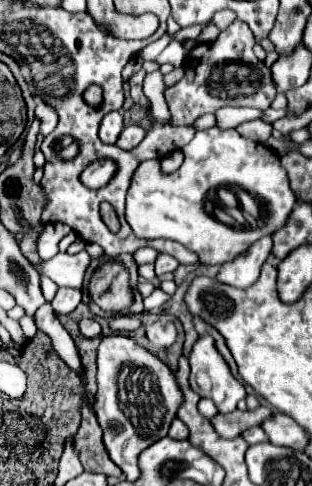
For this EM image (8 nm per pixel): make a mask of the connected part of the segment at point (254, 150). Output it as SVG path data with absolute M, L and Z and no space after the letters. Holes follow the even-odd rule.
M210 127L208 131L196 131L194 139L182 149L184 153L184 163L180 165L180 169L176 169L174 173L166 175L162 173L160 165L156 163L156 159L150 161L142 161L138 165L138 169L132 175L132 183L126 195L126 223L130 225L130 229L134 231L136 237L144 237L144 239L172 239L182 243L184 247L188 247L190 251L200 255L200 263L206 265L222 265L230 259L234 259L238 253L246 251L252 241L264 237L264 235L272 235L276 229L280 229L284 225L284 219L288 219L294 203L296 203L296 195L288 185L288 177L286 171L280 167L280 157L270 151L268 147L254 143L242 135L238 135L234 129L220 129L220 127ZM222 185L238 185L242 187L246 193L250 193L252 197L260 199L262 205L266 205L266 219L260 227L254 229L234 229L230 225L224 225L220 221L216 221L214 217L210 217L204 209L206 203L206 193L214 191Z

